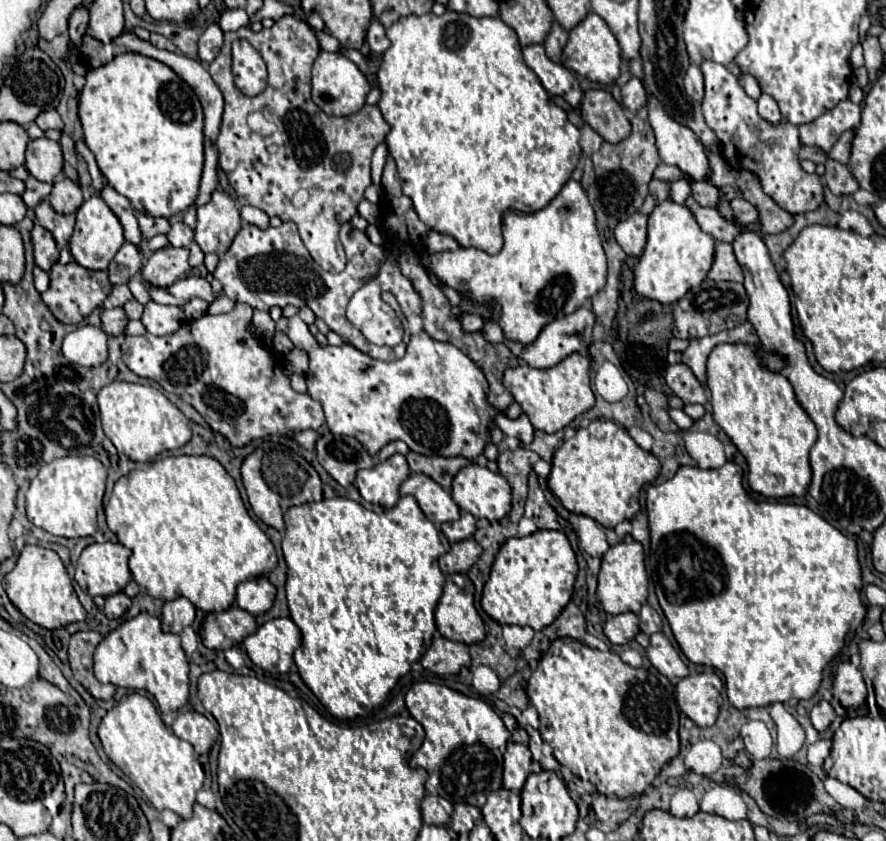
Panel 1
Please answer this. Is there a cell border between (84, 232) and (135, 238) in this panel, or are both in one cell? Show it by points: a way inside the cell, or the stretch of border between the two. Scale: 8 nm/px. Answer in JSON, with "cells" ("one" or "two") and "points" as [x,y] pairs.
{"cells":"two","points":[[100,194],[101,198],[105,200],[113,211],[113,214],[117,216],[119,222],[121,222],[126,241]]}

